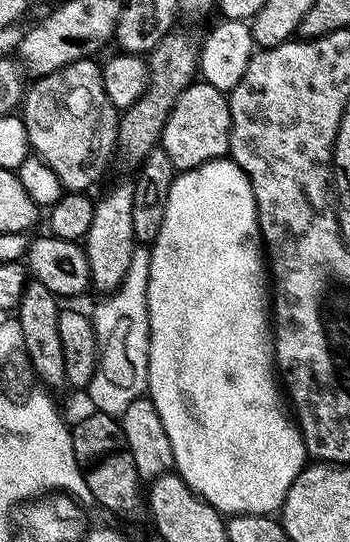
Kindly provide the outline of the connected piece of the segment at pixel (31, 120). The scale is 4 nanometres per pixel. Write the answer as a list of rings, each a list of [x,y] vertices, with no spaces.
[[[79,58],[35,79],[24,96],[22,119],[35,157],[54,168],[65,191],[91,191],[91,186],[107,172],[108,161],[113,161],[120,114],[110,96],[106,96],[99,61]]]

